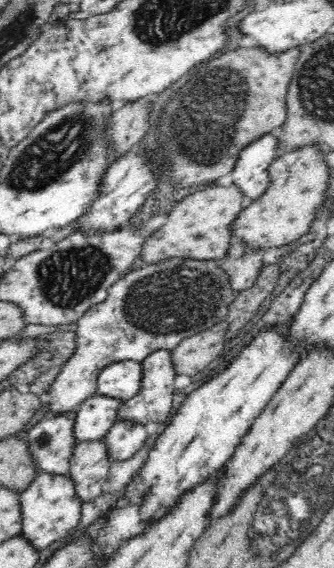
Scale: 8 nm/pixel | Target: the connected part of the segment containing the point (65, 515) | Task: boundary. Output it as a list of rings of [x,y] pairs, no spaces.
[[[38,475],[24,490],[18,493],[20,501],[20,535],[36,549],[48,548],[50,544],[66,536],[80,520],[80,506],[72,481],[66,475]]]

